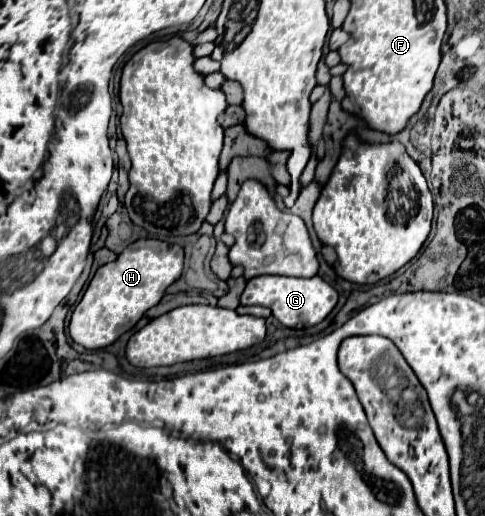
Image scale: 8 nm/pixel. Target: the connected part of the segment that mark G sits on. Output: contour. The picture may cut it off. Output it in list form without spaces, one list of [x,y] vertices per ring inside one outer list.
[[[260,275],[246,283],[246,289],[240,297],[242,305],[260,305],[272,309],[272,315],[286,327],[302,329],[320,323],[338,303],[338,293],[318,275],[312,279],[284,277],[284,275]]]

